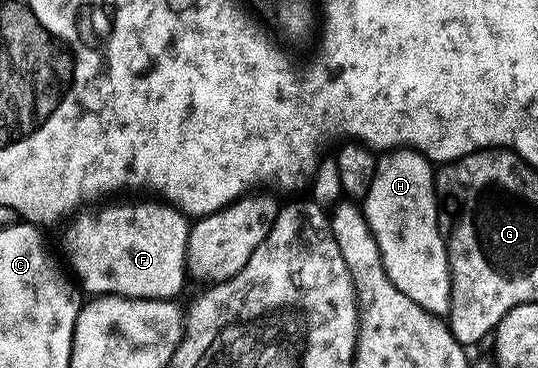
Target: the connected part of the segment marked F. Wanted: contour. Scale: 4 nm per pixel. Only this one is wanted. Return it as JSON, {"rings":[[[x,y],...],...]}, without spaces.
{"rings":[[[118,205],[97,217],[82,217],[64,237],[64,253],[76,272],[75,280],[84,284],[88,295],[115,295],[127,299],[159,301],[172,299],[186,282],[186,247],[190,221],[175,207],[160,205]]]}

